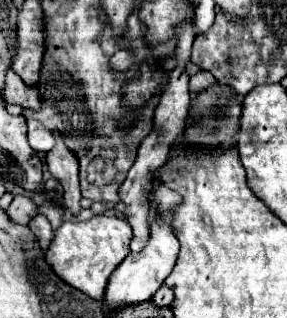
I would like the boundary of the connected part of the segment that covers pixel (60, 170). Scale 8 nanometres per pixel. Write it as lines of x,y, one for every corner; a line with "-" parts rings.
54,131
56,145
46,153
46,165
48,171
64,191
64,207
70,209
74,215
80,211
80,187
78,187
78,159
74,159
74,153
64,145
58,131

